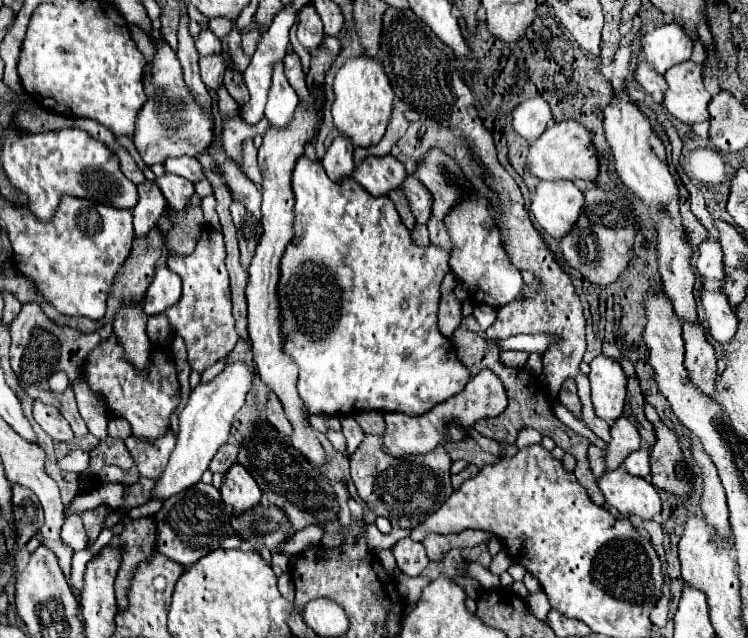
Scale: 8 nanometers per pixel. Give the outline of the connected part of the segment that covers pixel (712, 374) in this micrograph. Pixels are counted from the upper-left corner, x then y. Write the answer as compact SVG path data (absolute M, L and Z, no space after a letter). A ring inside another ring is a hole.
M684 323L684 343L686 343L684 367L690 375L690 381L704 395L714 399L714 393L716 393L716 357L714 357L712 345L704 337L702 327Z

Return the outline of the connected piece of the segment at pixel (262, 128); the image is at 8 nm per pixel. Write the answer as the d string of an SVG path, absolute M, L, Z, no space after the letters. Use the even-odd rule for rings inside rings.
M240 117L226 119L226 123L222 127L222 141L224 141L224 149L226 149L228 157L232 157L240 165L240 145L242 145L242 141L256 135L264 136L268 126L269 122L266 118L263 118L256 125L244 123Z

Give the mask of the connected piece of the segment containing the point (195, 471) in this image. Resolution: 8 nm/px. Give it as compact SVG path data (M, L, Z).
M232 363L210 383L200 383L196 389L192 389L190 399L188 399L184 411L180 413L180 429L176 435L176 449L170 455L166 471L162 473L162 477L156 483L154 497L168 499L200 481L200 477L208 469L212 457L228 439L234 413L238 413L238 409L244 405L246 393L252 385L252 377L254 377L254 367L250 367L246 363Z

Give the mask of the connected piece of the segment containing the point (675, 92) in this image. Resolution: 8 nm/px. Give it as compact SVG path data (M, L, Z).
M686 61L674 65L664 75L668 83L668 89L664 93L664 107L672 117L688 125L710 119L706 107L712 95L704 89L702 69L704 67L694 61Z

